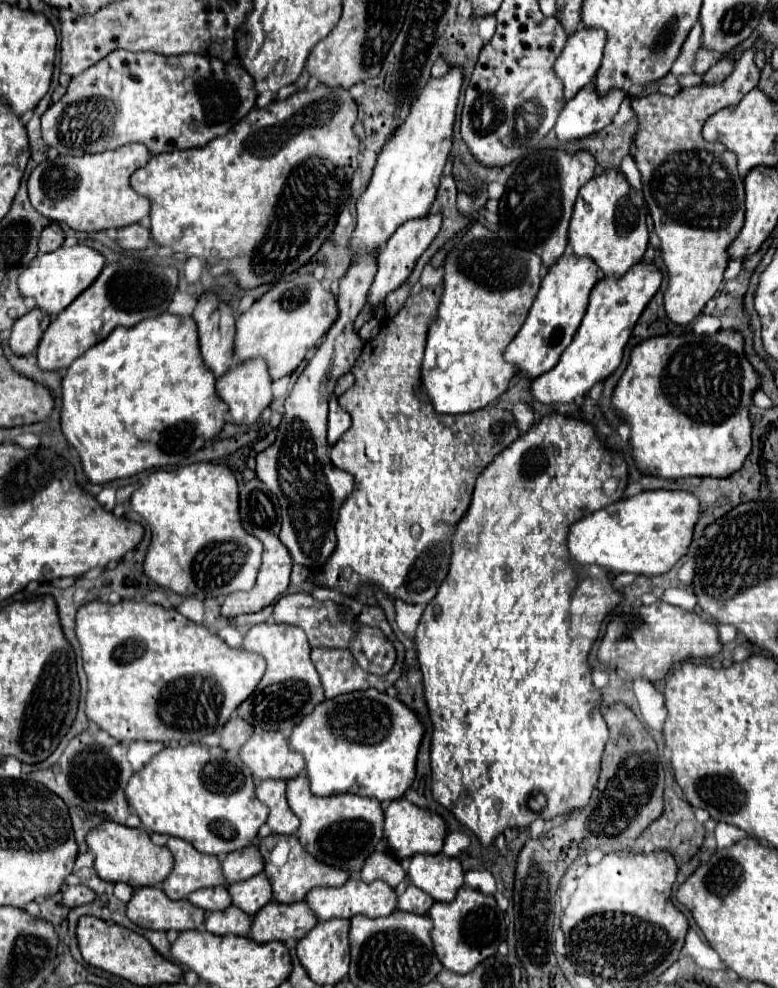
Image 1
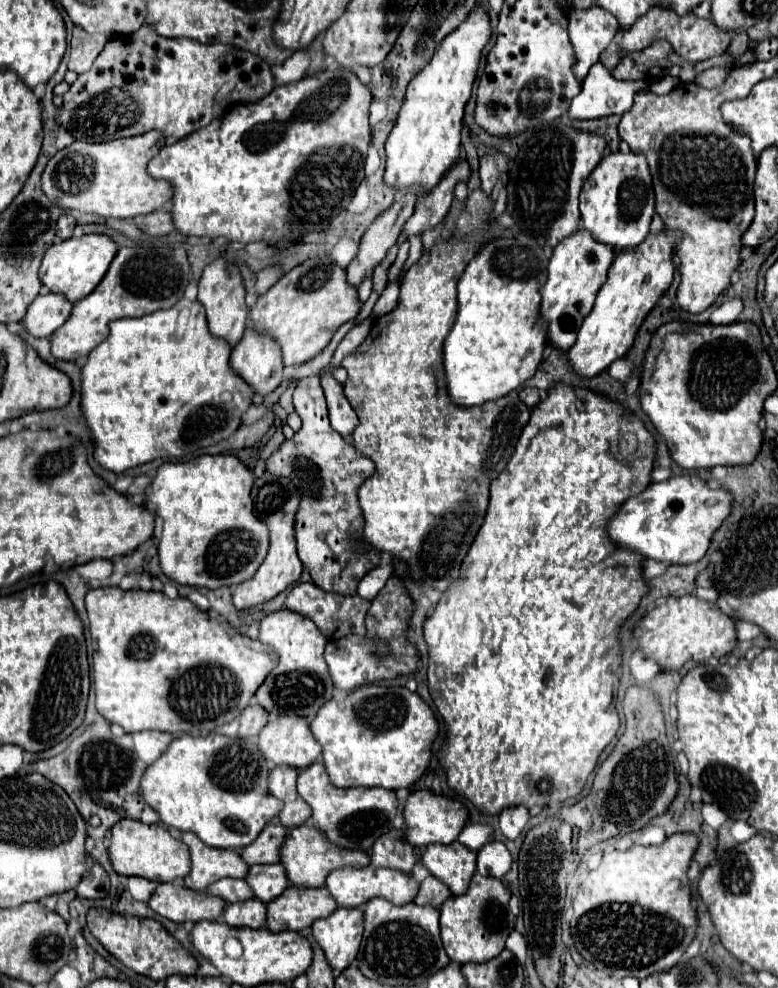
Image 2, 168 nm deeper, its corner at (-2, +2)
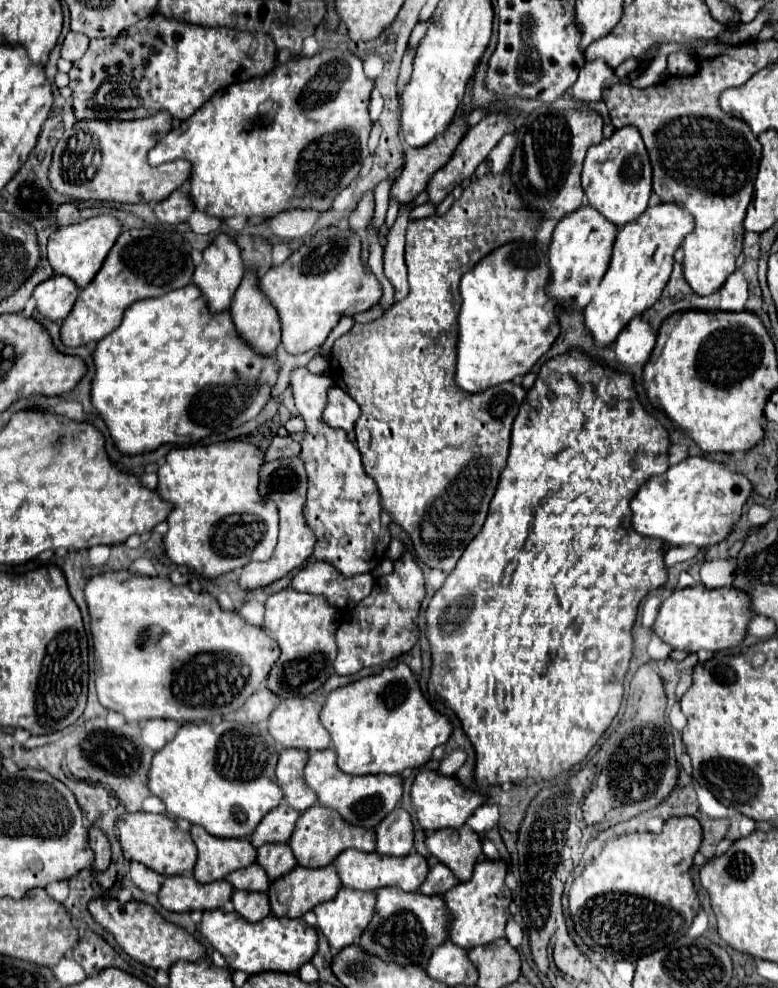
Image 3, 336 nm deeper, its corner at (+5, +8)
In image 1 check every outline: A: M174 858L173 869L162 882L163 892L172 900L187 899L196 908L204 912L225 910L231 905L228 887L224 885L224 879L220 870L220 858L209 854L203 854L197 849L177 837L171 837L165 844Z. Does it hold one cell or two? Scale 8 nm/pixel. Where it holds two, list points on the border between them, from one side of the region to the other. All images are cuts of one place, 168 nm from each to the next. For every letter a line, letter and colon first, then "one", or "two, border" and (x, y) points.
A: two, border (223, 885), (200, 887), (192, 891), (186, 898)

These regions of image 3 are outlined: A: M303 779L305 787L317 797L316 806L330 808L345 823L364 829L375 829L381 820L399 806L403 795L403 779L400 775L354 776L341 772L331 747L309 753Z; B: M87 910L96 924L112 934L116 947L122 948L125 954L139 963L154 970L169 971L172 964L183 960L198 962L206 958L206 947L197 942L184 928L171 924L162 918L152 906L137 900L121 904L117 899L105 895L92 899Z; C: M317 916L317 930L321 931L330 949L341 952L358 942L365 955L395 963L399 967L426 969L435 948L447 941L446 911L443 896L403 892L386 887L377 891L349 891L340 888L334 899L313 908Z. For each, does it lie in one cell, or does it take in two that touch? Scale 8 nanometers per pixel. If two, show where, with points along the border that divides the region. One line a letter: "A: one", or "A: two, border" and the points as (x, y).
A: one
B: one
C: two, border (375, 891), (374, 908), (371, 918), (358, 936), (358, 941)

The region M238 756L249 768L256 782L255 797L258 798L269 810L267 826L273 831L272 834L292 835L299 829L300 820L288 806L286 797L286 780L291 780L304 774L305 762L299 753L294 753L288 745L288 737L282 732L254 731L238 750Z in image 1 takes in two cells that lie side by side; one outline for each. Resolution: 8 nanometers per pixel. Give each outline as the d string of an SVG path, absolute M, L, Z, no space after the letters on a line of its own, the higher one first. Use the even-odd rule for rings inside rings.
M255 730L238 750L238 756L255 782L291 780L305 770L304 759L290 750L288 737L282 732Z
M284 780L258 781L255 797L269 810L266 823L273 831L272 834L296 835L300 820L288 806L286 785L287 781Z

